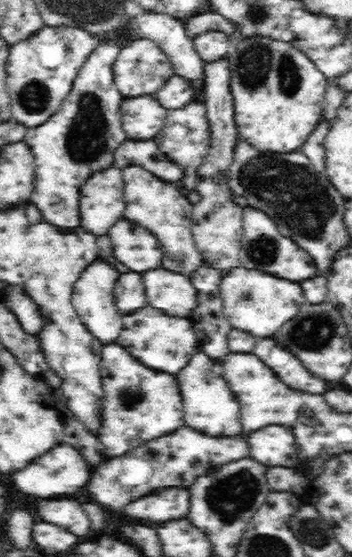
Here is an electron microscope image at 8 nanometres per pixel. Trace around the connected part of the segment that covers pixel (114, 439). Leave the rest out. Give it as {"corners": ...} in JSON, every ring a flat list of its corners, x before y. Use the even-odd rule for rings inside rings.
{"corners":[[114,342,102,348,101,373,105,406,102,411,101,437,98,440,108,456,120,457,185,425,177,375,154,373]]}

